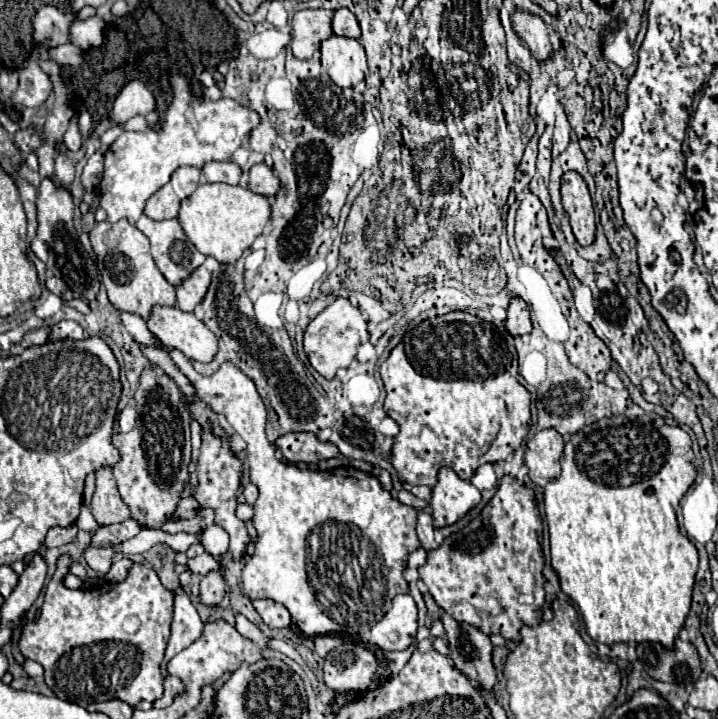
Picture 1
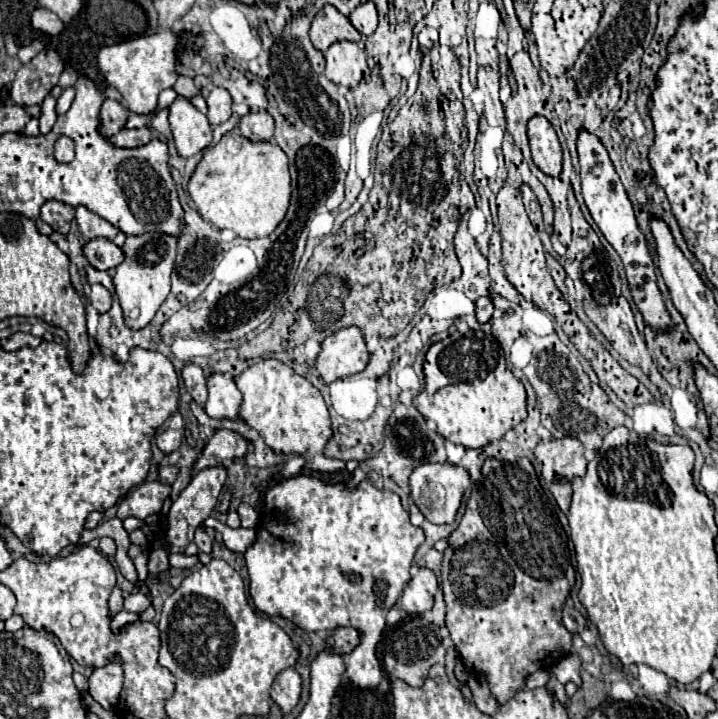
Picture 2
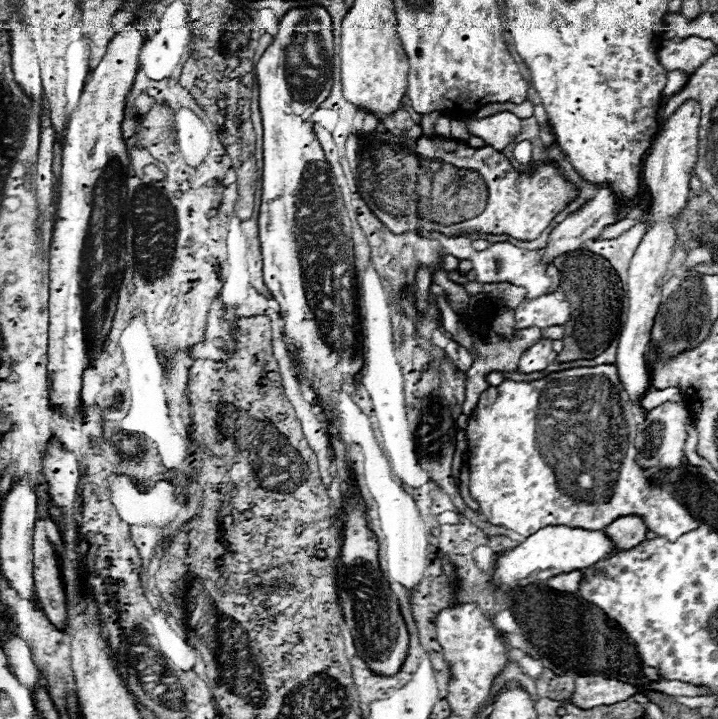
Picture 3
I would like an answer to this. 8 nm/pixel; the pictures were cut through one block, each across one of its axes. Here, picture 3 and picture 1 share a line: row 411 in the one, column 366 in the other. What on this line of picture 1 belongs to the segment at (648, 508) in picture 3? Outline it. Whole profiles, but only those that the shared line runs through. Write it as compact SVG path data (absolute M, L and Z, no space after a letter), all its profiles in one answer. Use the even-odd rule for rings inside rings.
M170 348L168 354L194 384L200 400L214 412L224 414L228 424L232 424L232 428L246 440L250 480L260 490L252 518L252 524L258 530L256 552L246 560L242 572L246 596L250 600L270 598L284 604L292 614L292 622L304 632L304 636L314 638L320 634L344 634L350 638L362 638L370 632L372 624L386 614L390 600L400 592L408 592L408 584L404 580L406 558L420 546L414 530L416 510L404 506L382 490L376 476L352 466L322 472L308 468L300 470L298 466L276 460L272 444L266 438L266 406L254 382L240 368L232 362L224 362L212 376L200 376L180 350Z

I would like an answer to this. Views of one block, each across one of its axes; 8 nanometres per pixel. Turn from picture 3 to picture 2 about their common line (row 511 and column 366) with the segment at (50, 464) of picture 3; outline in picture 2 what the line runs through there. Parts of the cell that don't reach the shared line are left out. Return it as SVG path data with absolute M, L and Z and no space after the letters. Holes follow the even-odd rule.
M334 42L326 52L326 78L332 80L338 86L346 86L352 88L356 86L368 64L366 64L366 50L360 48L356 42Z

